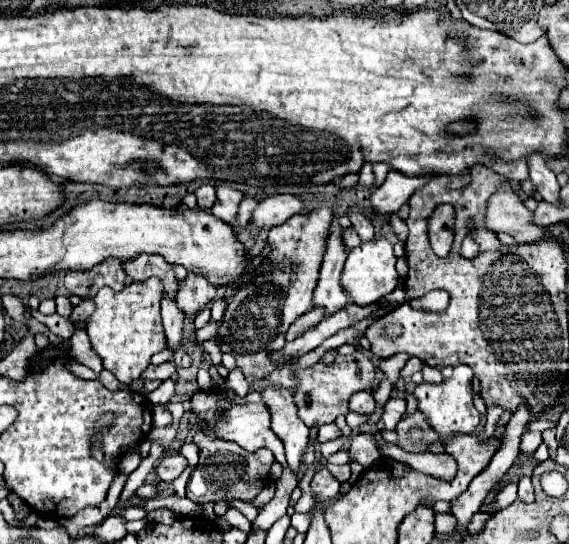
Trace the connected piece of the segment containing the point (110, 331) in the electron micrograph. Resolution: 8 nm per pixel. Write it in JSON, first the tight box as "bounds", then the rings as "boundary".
{"bounds":[86,277,166,384],"boundary":[[[150,277],[144,283],[126,285],[124,291],[112,291],[104,287],[96,295],[96,313],[86,325],[92,349],[104,361],[104,367],[125,384],[140,377],[140,373],[150,365],[150,357],[166,349],[164,329],[160,323],[160,301],[164,295],[162,281]]]}

